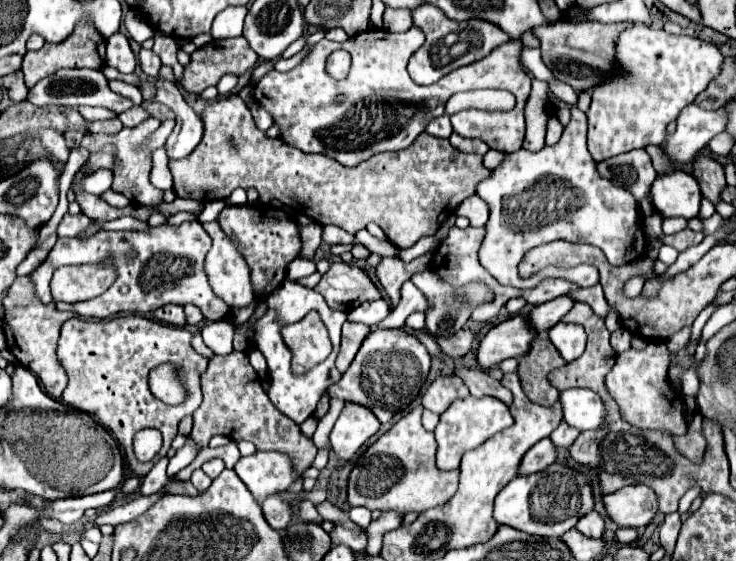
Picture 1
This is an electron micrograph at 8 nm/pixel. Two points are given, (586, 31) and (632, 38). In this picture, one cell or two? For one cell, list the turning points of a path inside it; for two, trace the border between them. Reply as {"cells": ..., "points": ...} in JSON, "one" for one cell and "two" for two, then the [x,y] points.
{"cells":"two","points":[[591,93],[598,86],[607,83],[609,79],[613,79],[613,77],[621,73],[616,58],[616,44],[620,34],[625,32],[632,24]]}

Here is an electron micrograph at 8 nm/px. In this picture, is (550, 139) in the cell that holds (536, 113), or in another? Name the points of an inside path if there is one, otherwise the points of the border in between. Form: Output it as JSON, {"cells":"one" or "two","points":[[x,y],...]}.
{"cells":"two","points":[[545,145],[547,121],[551,113]]}

